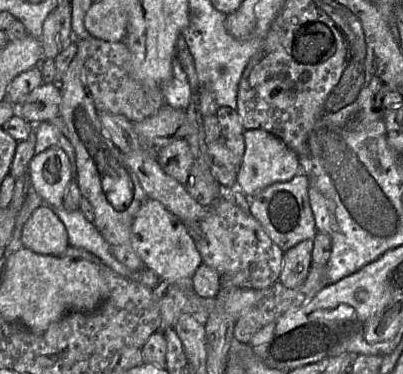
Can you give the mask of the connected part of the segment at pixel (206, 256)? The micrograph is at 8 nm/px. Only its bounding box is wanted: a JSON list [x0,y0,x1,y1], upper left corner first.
[195,199,284,290]

